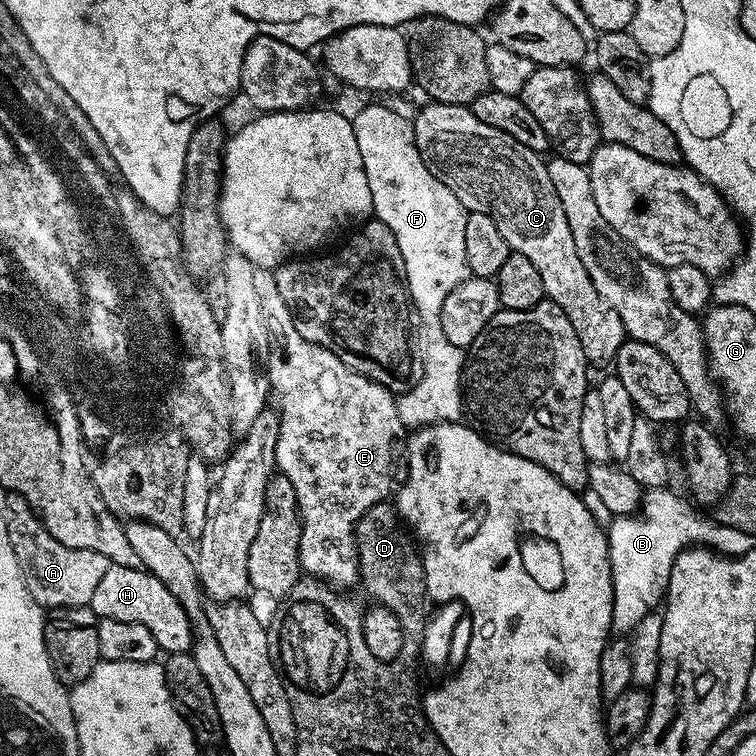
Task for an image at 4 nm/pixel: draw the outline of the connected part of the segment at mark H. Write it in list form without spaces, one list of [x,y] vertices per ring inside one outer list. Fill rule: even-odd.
[[[109,566],[106,575],[102,577],[97,588],[94,589],[94,598],[90,605],[92,613],[100,620],[117,620],[118,622],[138,622],[154,634],[160,652],[171,654],[173,652],[186,652],[191,649],[193,642],[192,624],[188,621],[186,610],[158,582],[158,578],[143,567]]]

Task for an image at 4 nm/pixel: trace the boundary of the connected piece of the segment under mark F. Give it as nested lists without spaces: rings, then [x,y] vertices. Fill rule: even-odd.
[[[368,104],[357,116],[351,117],[354,126],[354,138],[358,138],[358,151],[362,154],[362,166],[366,166],[366,182],[370,182],[372,210],[375,219],[380,220],[390,230],[394,230],[394,238],[398,238],[398,250],[404,263],[404,279],[408,285],[408,295],[415,315],[424,323],[424,332],[428,335],[428,345],[423,345],[424,369],[418,386],[408,392],[396,396],[398,418],[405,429],[424,428],[427,424],[451,424],[461,419],[465,411],[462,395],[462,377],[464,374],[465,349],[454,346],[446,338],[440,325],[442,302],[446,294],[454,290],[462,281],[469,279],[470,273],[466,262],[466,218],[468,212],[454,198],[450,189],[436,177],[422,162],[422,154],[418,154],[418,146],[414,142],[412,120],[402,113],[387,108],[384,104]]]

